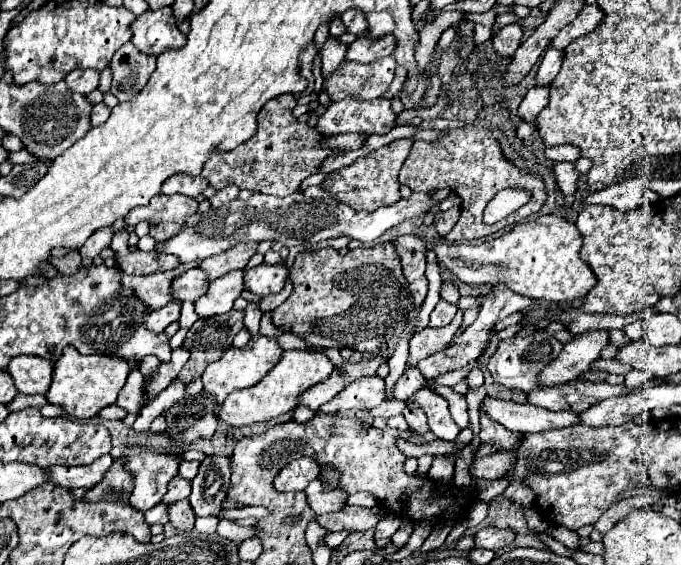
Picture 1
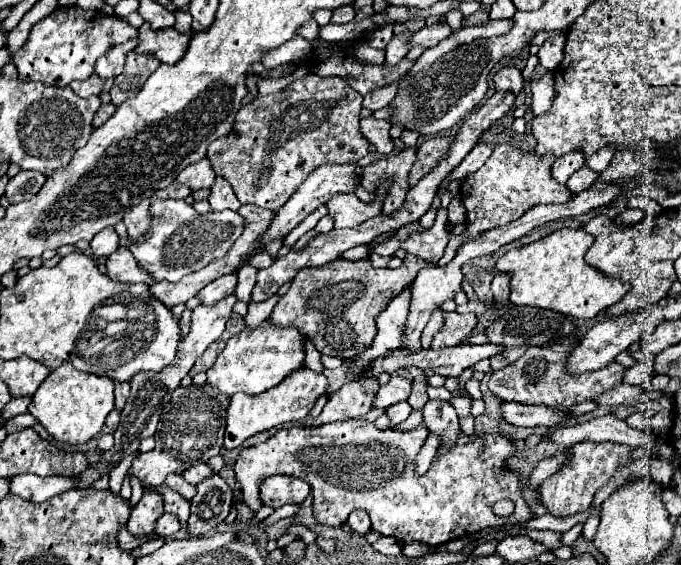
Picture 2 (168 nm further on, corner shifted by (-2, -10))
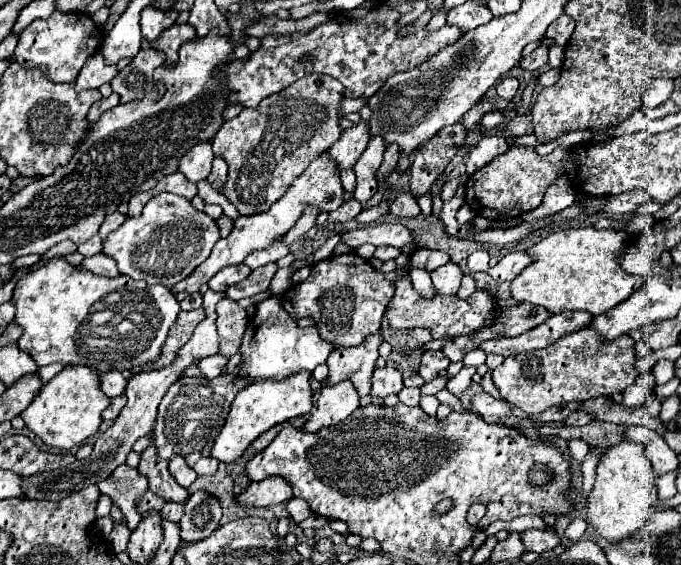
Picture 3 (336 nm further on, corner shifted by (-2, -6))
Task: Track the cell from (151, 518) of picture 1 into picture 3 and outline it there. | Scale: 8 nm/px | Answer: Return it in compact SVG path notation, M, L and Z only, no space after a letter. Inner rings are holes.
M167 502L161 510L161 514L171 520L171 522L179 522L183 516L183 502Z

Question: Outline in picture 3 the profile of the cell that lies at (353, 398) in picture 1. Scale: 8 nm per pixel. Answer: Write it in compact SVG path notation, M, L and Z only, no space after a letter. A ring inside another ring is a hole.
M349 380L339 382L335 386L323 386L317 398L317 410L305 422L303 430L317 432L321 428L337 426L355 408L359 408L359 394Z

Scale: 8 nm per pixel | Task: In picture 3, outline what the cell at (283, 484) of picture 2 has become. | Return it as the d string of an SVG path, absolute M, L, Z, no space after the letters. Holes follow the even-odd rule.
M279 476L265 478L263 482L251 482L247 490L235 496L235 502L243 508L267 508L283 504L291 498L291 488Z

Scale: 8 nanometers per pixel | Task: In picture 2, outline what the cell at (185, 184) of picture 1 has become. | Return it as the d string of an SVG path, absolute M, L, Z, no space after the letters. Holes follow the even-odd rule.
M205 158L205 160L191 164L191 168L185 168L183 172L179 172L175 182L185 184L195 192L195 190L201 190L201 188L211 188L211 184L215 182L215 172L211 170L209 160Z

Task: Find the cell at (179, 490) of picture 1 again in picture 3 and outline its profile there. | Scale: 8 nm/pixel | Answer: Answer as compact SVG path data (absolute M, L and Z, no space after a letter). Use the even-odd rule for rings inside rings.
M173 456L173 458L169 460L169 472L171 472L171 476L173 476L183 488L189 488L189 486L195 482L195 478L197 478L195 470L187 466L187 462L185 462L183 456Z

